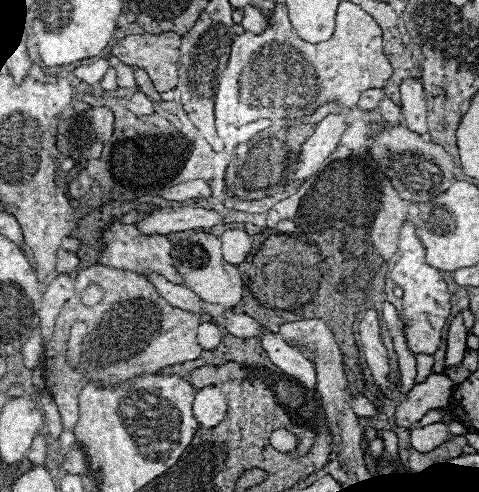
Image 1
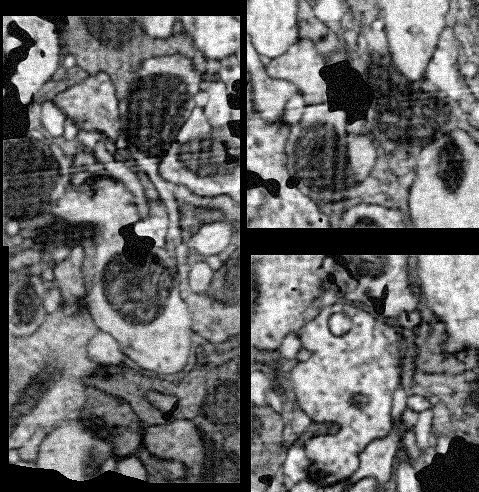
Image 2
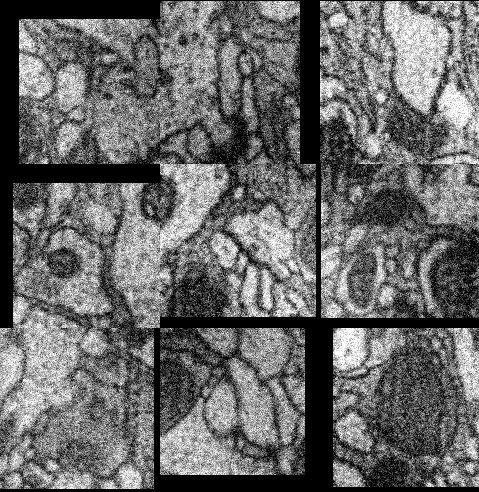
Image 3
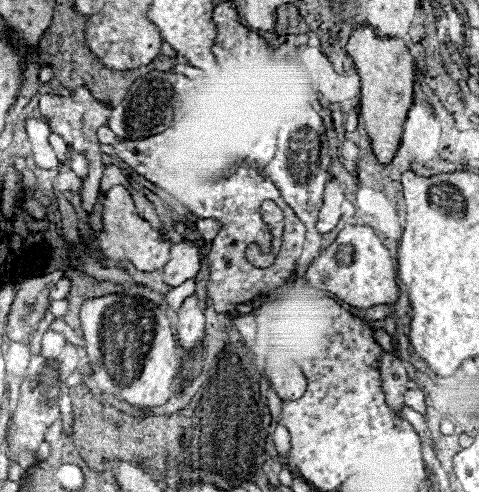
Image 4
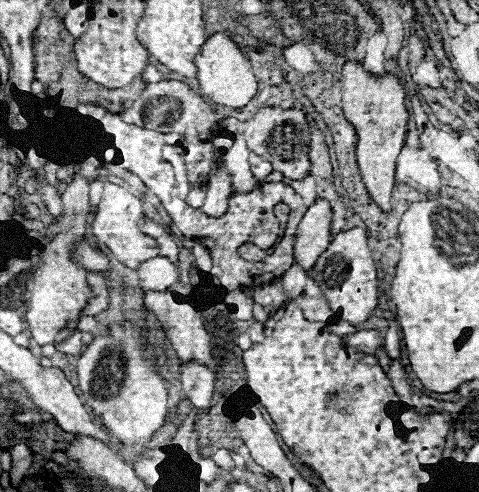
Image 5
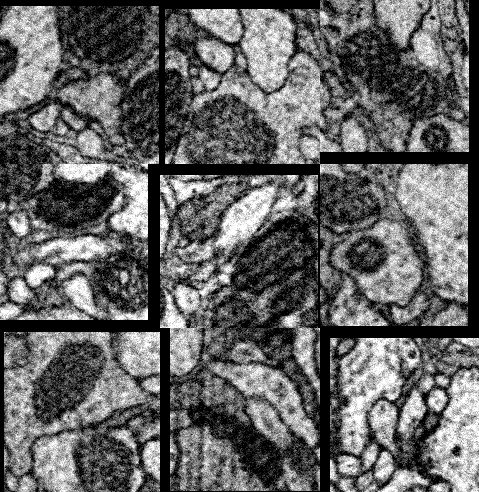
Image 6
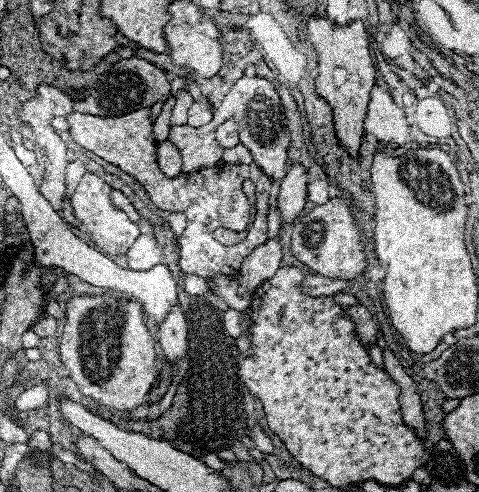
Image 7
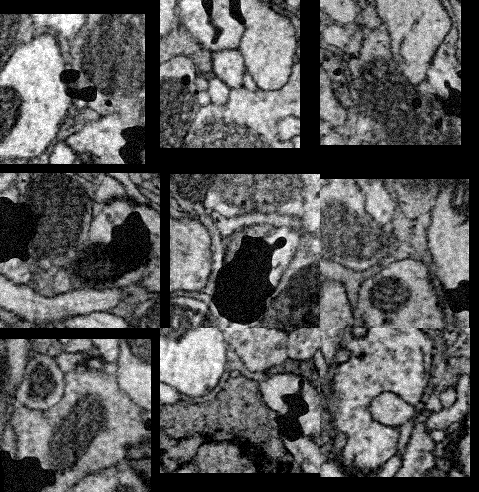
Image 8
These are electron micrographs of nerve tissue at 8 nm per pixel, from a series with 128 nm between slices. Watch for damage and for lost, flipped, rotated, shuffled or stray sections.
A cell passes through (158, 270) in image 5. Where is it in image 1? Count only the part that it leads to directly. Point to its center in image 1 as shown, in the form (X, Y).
(329, 132)

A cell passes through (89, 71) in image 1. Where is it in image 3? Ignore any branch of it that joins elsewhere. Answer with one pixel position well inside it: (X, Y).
(225, 250)

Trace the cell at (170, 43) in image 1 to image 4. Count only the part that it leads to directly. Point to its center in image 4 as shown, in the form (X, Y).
(77, 118)

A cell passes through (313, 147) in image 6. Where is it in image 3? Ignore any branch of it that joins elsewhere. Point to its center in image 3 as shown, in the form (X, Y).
(287, 416)

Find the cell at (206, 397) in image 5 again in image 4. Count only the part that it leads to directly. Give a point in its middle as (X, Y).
(191, 316)

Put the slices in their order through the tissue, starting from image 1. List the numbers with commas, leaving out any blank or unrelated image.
1, 6, 8, 2, 3, 4, 7, 5

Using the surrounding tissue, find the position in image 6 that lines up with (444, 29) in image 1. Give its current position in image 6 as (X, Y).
(385, 52)

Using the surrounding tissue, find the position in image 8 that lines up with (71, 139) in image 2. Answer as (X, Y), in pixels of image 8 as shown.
(95, 179)

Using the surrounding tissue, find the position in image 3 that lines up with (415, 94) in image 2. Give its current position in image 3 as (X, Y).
(430, 105)

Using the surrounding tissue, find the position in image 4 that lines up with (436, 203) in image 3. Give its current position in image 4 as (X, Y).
(96, 240)

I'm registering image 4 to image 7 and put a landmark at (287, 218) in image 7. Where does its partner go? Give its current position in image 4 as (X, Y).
(313, 244)

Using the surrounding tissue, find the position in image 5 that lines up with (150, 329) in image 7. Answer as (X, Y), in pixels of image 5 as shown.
(169, 346)

